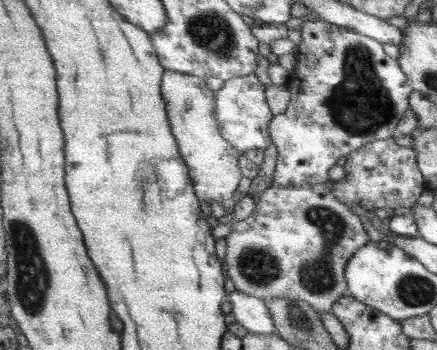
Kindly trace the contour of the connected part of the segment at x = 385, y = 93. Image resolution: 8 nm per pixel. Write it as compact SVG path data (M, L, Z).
M319 20L305 21L300 28L300 32L299 48L297 52L293 53L297 67L294 69L289 80L289 90L293 92L291 106L289 106L289 110L286 110L283 114L278 114L273 117L269 125L273 144L276 146L278 152L273 182L281 186L303 186L307 183L330 184L329 172L331 172L331 168L333 168L341 158L347 159L351 153L365 147L366 144L375 142L376 140L389 140L397 135L396 128L399 122L401 122L401 119L406 115L406 112L410 110L409 96L411 96L411 92L414 91L408 76L403 72L398 60L389 56L384 44L381 44L378 40L363 36L362 33L341 27L337 24L329 24L328 22Z

